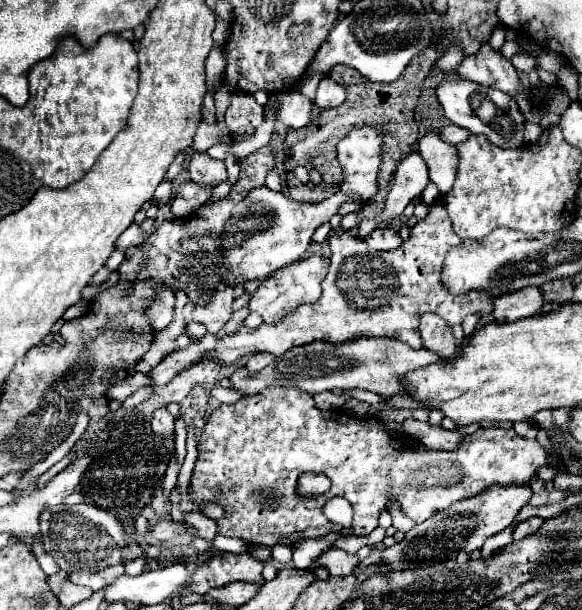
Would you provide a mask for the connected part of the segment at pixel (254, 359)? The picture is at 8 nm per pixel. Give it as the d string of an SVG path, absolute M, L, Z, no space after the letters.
M254 354L254 356L250 356L250 360L246 362L246 368L248 368L248 370L262 370L264 366L270 364L272 358L274 358L274 356L270 356L270 354Z

